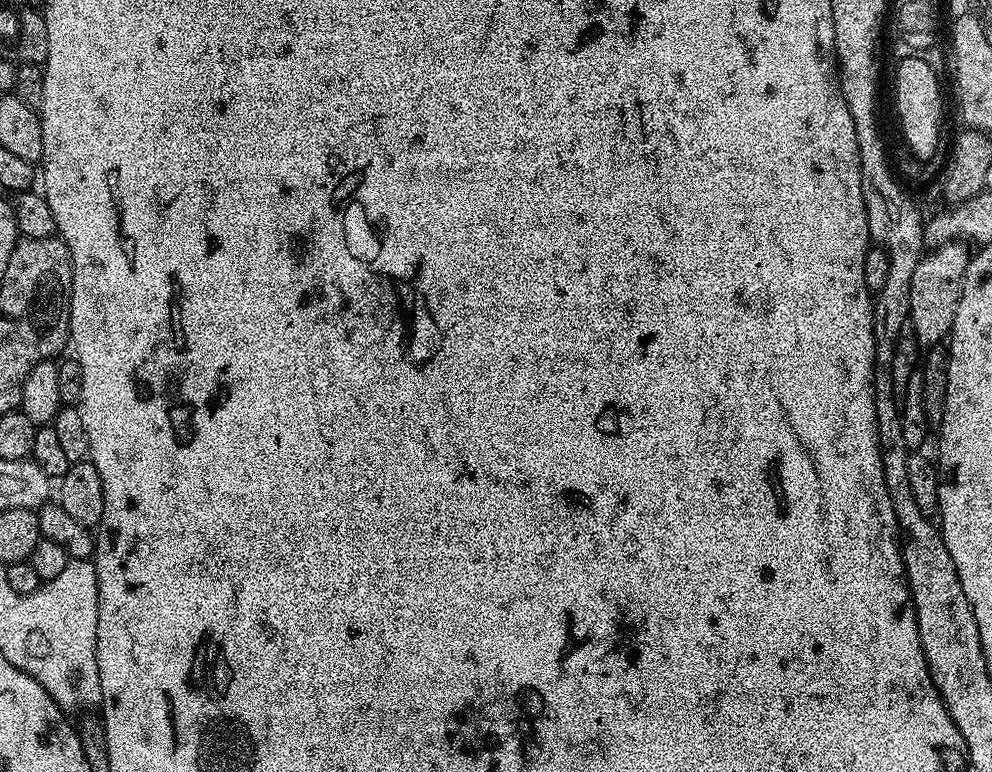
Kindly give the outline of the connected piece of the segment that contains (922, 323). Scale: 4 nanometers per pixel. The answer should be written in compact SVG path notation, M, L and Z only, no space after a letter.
M948 241L925 253L914 270L910 290L909 325L911 333L922 348L937 347L951 333L970 259L970 252L966 248L965 243Z

